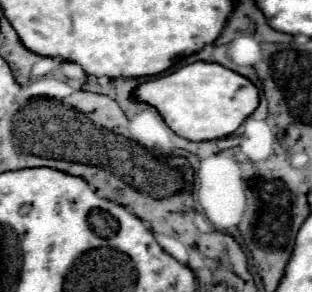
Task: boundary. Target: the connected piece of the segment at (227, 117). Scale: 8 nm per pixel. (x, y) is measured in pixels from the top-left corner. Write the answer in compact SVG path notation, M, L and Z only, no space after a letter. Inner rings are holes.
M194 62L138 84L134 100L154 106L178 136L200 142L232 134L256 110L258 90L244 76L220 64Z

